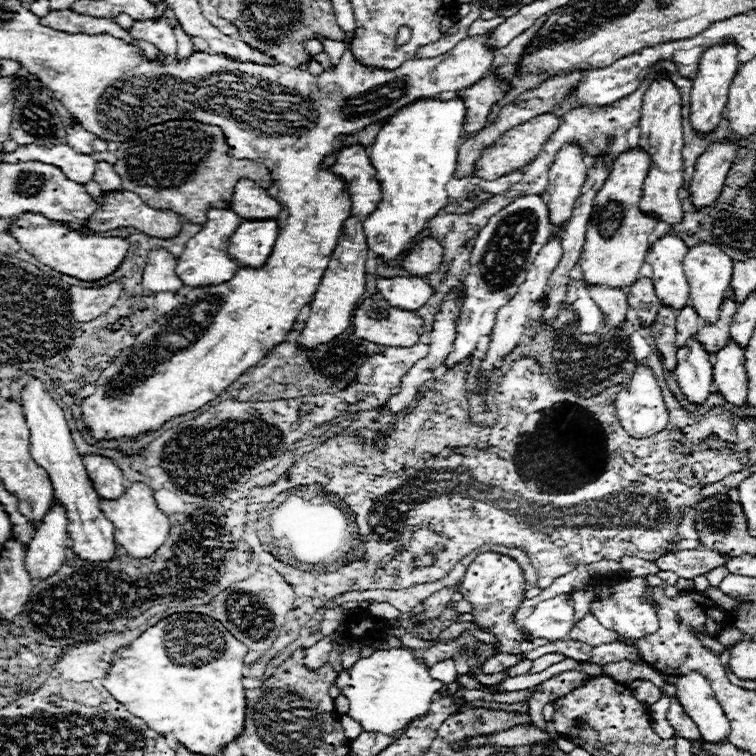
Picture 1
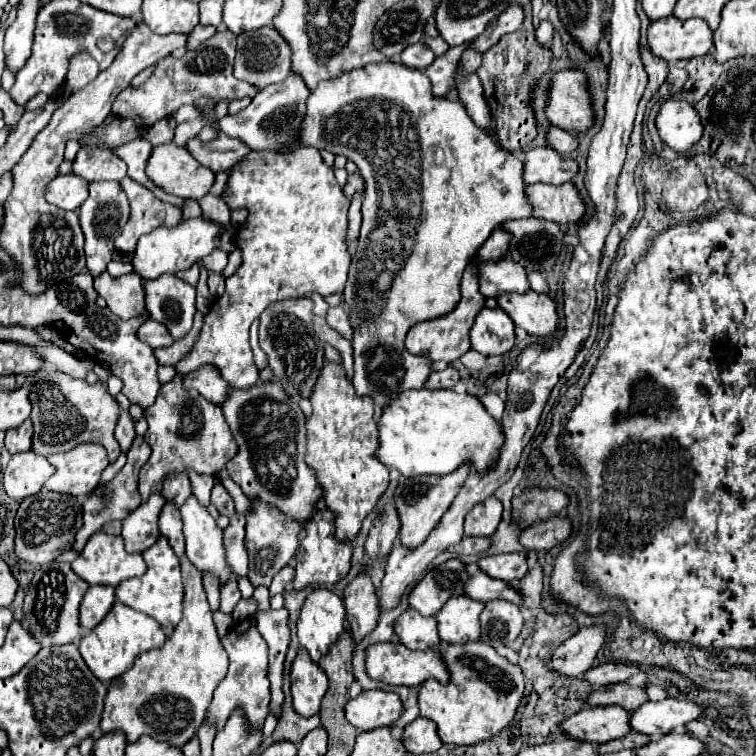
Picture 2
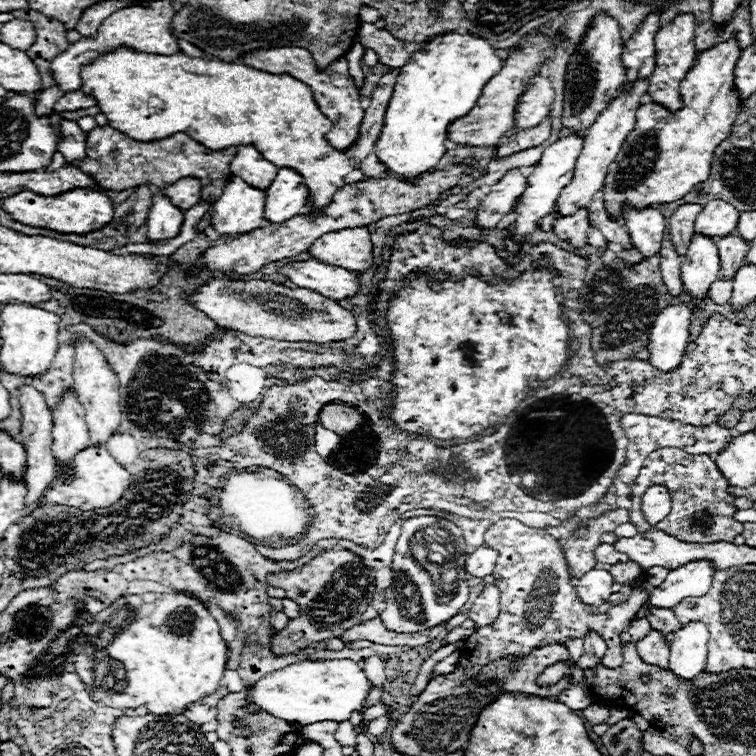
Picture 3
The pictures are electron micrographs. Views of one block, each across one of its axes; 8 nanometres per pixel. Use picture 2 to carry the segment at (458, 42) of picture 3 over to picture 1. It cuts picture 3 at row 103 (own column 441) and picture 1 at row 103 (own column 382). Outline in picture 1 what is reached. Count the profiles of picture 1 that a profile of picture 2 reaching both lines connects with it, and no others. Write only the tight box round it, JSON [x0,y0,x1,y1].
[364,94,466,262]

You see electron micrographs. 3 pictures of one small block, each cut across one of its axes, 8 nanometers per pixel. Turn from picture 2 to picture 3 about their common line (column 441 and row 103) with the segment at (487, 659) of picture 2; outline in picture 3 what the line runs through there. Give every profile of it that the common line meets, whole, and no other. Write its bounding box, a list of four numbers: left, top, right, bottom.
[604,40,740,220]

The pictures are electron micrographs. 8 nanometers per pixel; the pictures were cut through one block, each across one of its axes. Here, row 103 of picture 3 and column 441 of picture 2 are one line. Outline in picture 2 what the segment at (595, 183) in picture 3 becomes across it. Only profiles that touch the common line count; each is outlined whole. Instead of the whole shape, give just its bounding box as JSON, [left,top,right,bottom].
[436,596,484,644]

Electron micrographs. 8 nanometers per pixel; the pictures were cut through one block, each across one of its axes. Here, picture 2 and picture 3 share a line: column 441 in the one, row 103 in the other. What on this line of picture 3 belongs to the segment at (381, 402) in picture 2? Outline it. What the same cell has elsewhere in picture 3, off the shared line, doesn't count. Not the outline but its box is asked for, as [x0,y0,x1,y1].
[82,46,400,212]

